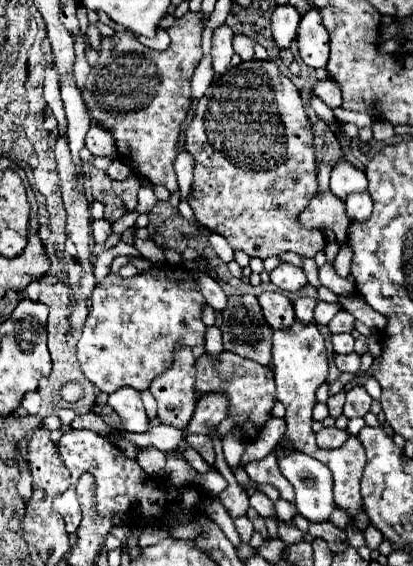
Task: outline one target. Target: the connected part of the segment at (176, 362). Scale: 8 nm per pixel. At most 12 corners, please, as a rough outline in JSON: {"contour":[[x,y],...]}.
{"contour":[[189,346],[173,350],[171,366],[149,390],[163,424],[185,428],[193,416]]}

